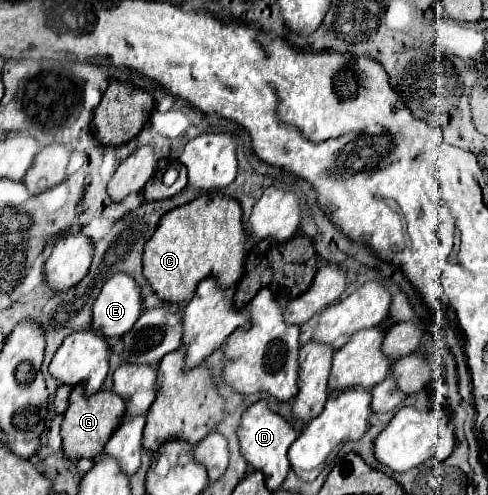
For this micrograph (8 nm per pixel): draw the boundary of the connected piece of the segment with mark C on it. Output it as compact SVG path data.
M200 195L194 201L176 207L168 211L160 223L150 241L144 247L144 277L150 281L152 289L158 293L158 297L170 301L170 303L180 303L180 301L190 301L194 297L194 291L198 283L210 275L218 279L222 287L232 287L236 285L242 275L244 275L244 261L246 261L246 231L242 227L242 209L238 199L226 197L226 195Z

